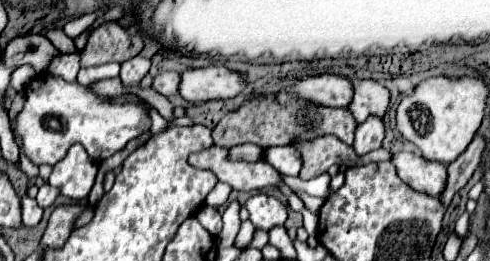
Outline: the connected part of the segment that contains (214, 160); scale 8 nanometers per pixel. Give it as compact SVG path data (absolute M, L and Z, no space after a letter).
M212 145L210 151L190 155L192 167L202 167L212 171L218 181L228 183L236 191L254 191L264 187L276 187L280 181L280 173L274 171L268 163L246 163L232 161L228 157L228 149Z

